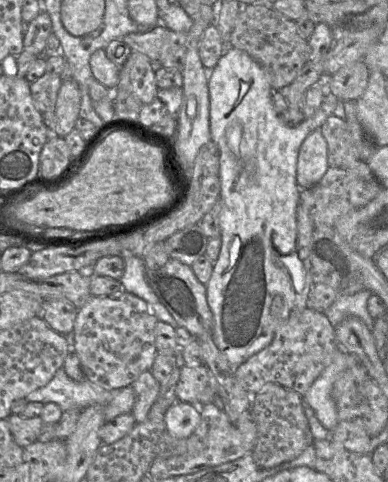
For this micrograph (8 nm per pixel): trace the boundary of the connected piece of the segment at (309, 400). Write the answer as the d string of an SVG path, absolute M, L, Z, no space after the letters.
M337 349L332 362L324 369L303 396L305 406L311 407L320 423L333 431L339 423L336 404L332 395L333 386L339 375L357 358L341 349Z

